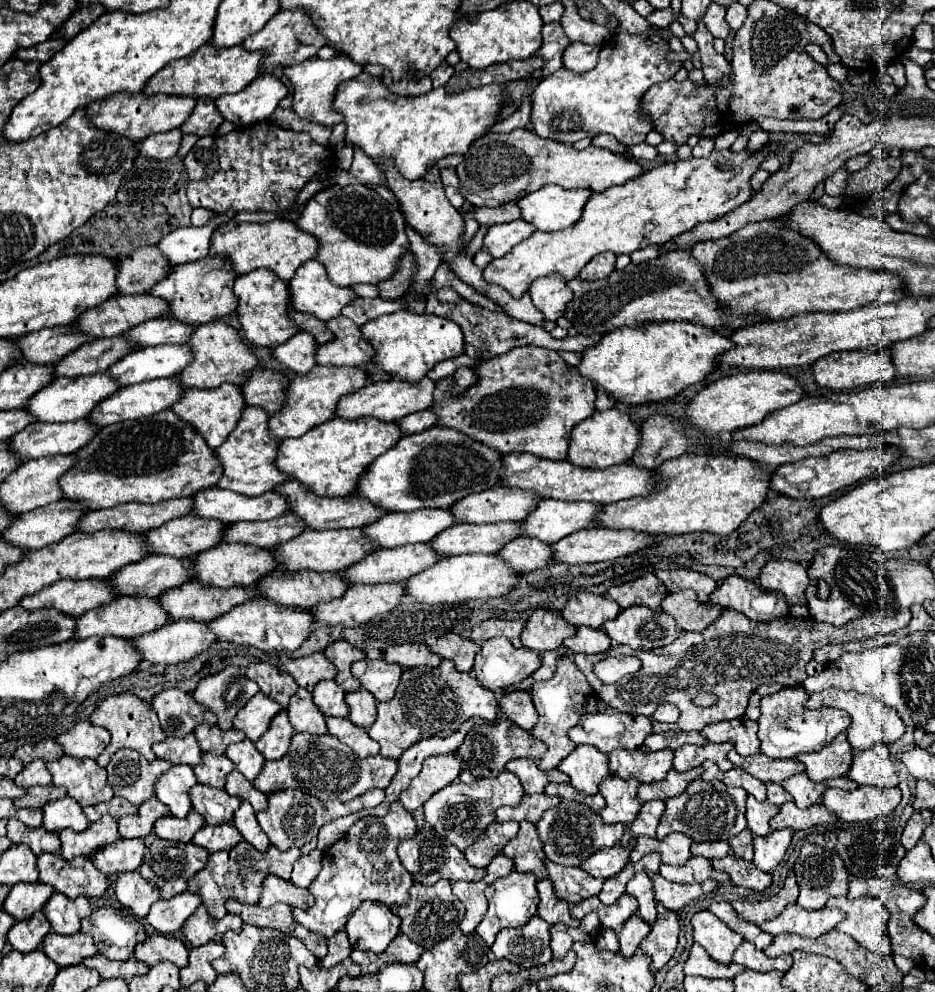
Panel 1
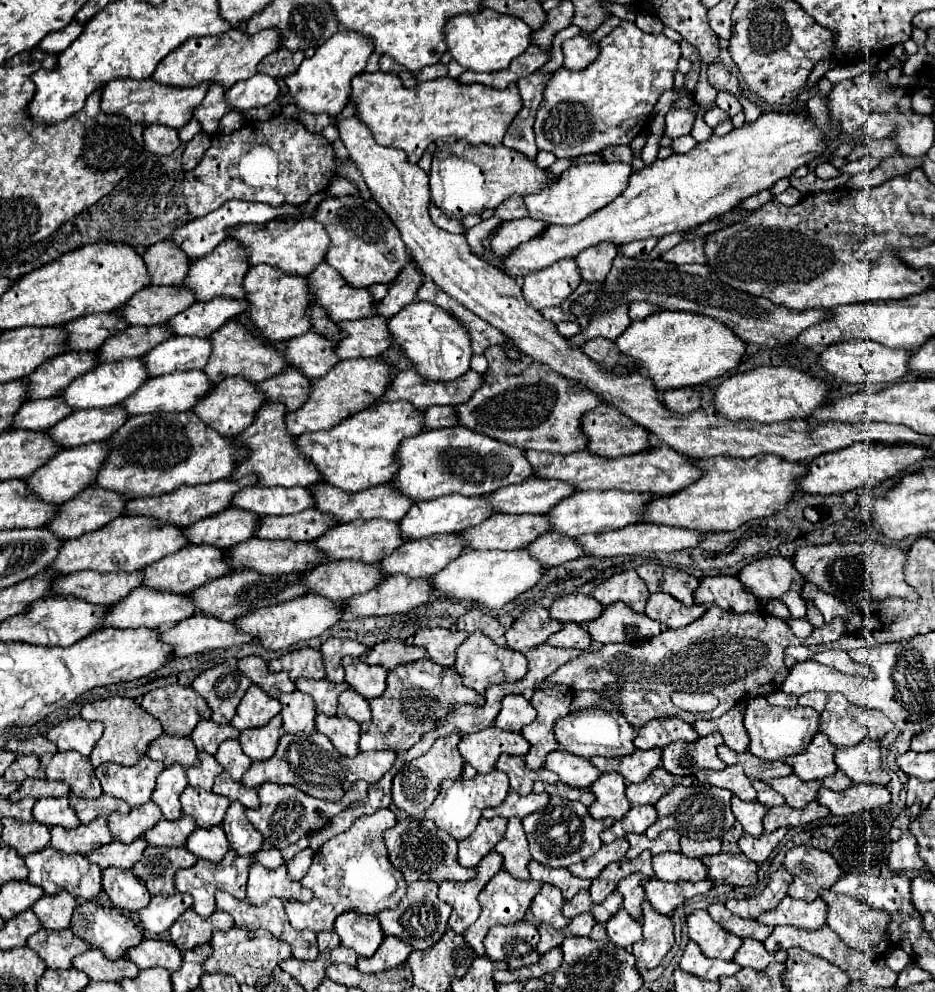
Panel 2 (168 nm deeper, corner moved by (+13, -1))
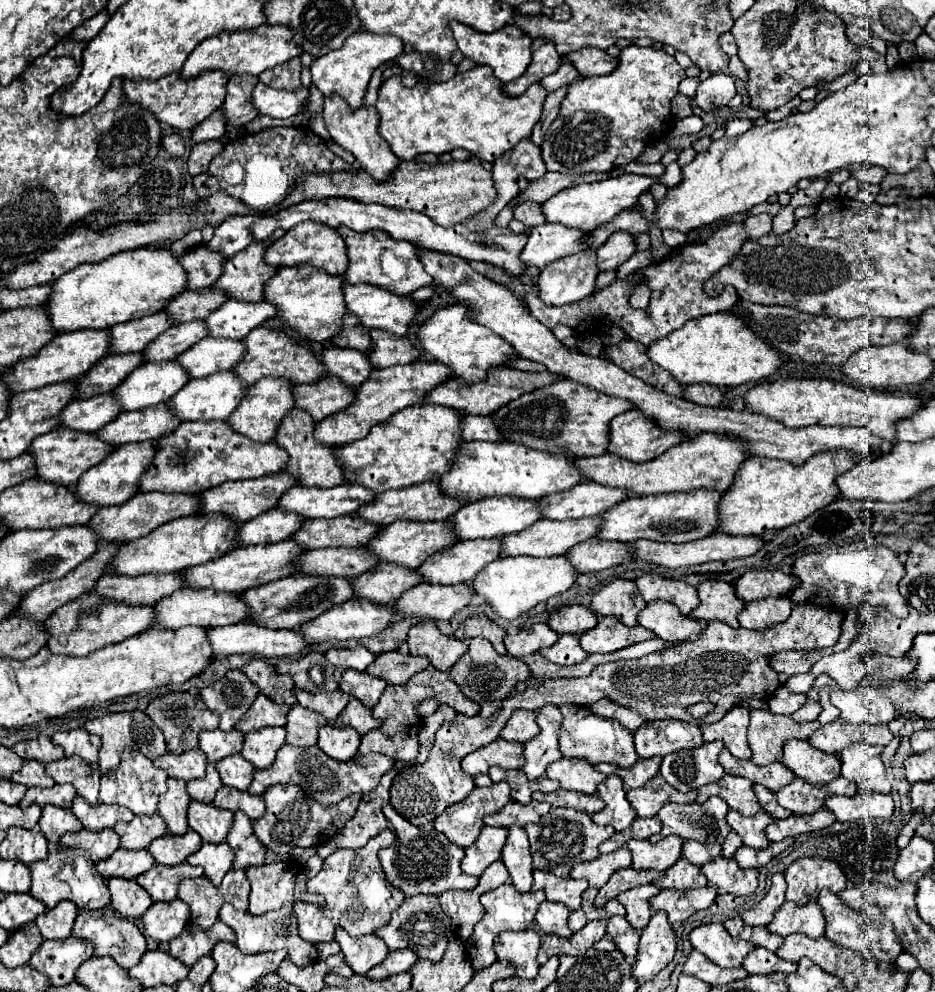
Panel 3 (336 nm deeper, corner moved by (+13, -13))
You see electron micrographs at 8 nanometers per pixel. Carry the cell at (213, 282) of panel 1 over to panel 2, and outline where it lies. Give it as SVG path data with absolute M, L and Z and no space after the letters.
M224 240L214 252L206 254L190 264L190 272L188 272L186 280L182 282L182 286L194 290L196 300L200 300L200 302L212 300L216 296L244 298L242 280L248 270L250 270L250 264L248 264L248 260L244 260L244 248L240 248L240 244L236 244L236 240Z

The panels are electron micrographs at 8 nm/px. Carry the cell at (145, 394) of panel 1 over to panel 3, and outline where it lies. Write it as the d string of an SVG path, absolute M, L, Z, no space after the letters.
M218 372L218 374L206 376L206 378L190 380L184 388L180 388L168 400L168 410L182 422L190 422L190 420L226 420L234 412L234 408L240 404L246 390L248 388L232 372Z

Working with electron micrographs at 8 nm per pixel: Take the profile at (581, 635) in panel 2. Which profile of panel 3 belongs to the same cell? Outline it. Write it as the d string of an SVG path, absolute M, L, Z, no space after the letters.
M560 636L560 640L546 648L546 650L540 650L540 654L554 662L554 664L560 664L560 666L568 666L568 664L580 664L586 660L586 652L582 650L580 642L578 642L578 636Z

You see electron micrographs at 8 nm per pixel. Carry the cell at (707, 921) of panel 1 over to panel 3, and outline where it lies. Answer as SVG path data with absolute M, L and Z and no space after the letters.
M702 924L690 932L692 946L722 968L738 968L754 948L750 942L732 938L722 924Z

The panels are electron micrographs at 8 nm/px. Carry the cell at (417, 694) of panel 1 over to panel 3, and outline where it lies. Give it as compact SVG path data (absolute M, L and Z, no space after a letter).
M428 666L426 670L422 670L420 674L414 674L408 684L402 684L402 686L392 686L388 684L384 694L380 696L380 702L374 706L372 710L372 716L376 720L382 722L380 728L376 728L374 732L368 732L362 736L362 744L360 744L360 754L370 754L370 752L380 752L380 754L386 754L394 760L400 760L400 762L414 762L416 756L418 756L418 750L420 750L420 744L418 744L418 730L422 726L422 720L418 718L418 712L416 712L416 706L428 698L434 698L436 702L440 704L448 704L452 706L454 710L458 710L460 714L466 714L466 716L476 716L480 712L480 706L472 700L468 700L460 688L452 682L452 678L446 674L446 672L438 672L436 668Z

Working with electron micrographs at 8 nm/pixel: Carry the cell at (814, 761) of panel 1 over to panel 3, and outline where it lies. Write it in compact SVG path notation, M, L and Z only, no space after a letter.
M788 740L788 744L784 744L782 764L812 786L830 784L840 776L840 760L804 740Z

